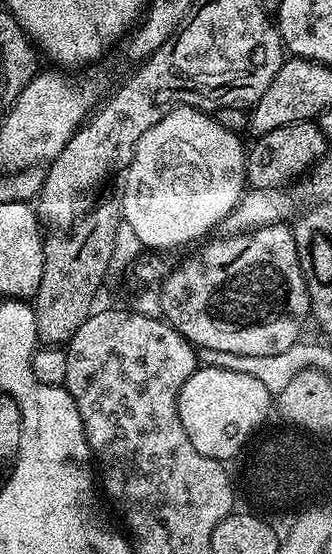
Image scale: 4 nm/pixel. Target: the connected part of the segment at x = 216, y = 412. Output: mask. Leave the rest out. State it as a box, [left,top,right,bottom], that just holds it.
[176,366,274,460]

